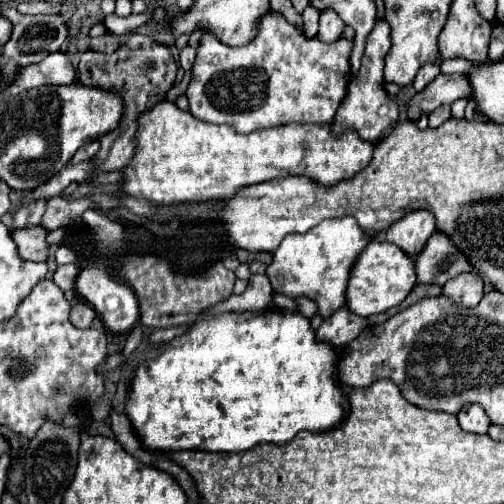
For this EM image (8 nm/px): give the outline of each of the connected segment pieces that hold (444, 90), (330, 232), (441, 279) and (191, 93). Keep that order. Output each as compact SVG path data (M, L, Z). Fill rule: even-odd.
M453 73L453 75L439 75L423 93L417 93L409 107L409 119L417 121L421 113L431 113L439 105L453 103L461 97L467 97L471 93L471 81L465 73Z
M353 217L327 219L303 235L287 235L279 249L273 253L271 265L267 267L267 277L273 285L273 291L287 297L307 295L319 305L319 311L325 319L331 317L331 313L335 313L347 301L345 295L353 261L359 259L361 251L373 239L377 239L377 235L363 233Z
M439 231L431 235L415 261L417 283L443 285L463 271L473 271L471 263L455 249L455 245L451 245L451 241L447 241L447 235Z
M265 13L257 21L257 35L247 45L229 47L223 45L215 33L203 31L197 45L197 59L191 69L191 83L187 87L189 111L193 117L205 123L225 123L237 133L253 133L261 129L291 125L291 123L331 123L337 107L341 105L347 85L349 85L349 55L353 51L353 41L339 37L339 41L325 43L315 37L305 37L305 33L289 23L281 13Z

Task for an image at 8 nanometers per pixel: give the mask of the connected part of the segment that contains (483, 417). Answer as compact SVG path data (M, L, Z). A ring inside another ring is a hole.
M465 405L457 413L457 421L459 421L461 429L467 433L487 433L487 429L491 425L491 421L481 405Z

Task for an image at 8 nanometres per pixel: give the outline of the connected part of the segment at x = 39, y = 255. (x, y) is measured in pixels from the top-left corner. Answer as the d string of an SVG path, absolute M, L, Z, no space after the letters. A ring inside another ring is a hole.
M41 225L14 229L11 232L19 255L27 261L47 261L47 257L49 257L47 235L49 235L49 231L45 231Z

